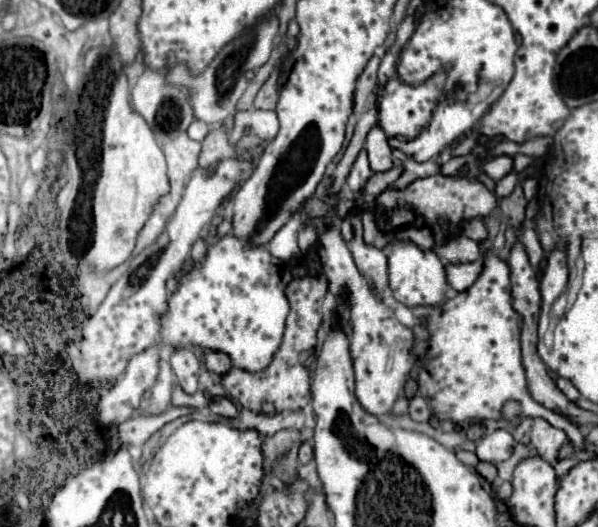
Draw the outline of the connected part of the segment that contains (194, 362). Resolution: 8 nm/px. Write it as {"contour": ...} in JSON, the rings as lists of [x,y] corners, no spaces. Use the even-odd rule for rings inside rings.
{"contour":[[[176,347],[170,353],[170,365],[176,373],[180,387],[186,393],[194,393],[198,389],[198,375],[200,375],[200,361],[194,355],[192,347]]]}

